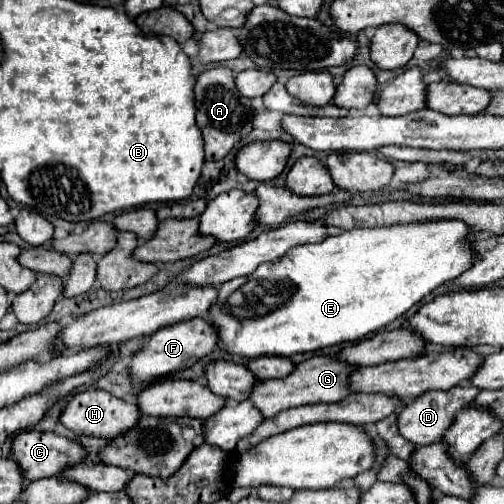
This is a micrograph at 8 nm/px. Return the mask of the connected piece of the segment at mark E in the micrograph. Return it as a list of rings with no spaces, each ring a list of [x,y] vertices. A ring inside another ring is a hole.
[[[458,220],[336,232],[322,242],[292,248],[282,258],[258,266],[250,276],[240,276],[222,284],[214,306],[208,310],[208,322],[216,328],[220,348],[232,356],[244,358],[260,358],[264,354],[292,356],[360,340],[394,322],[444,282],[466,272],[476,260],[470,252],[472,240],[466,240],[468,232],[470,228]]]

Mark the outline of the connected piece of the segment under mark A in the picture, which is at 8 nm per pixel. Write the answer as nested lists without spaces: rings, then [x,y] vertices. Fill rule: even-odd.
[[[212,68],[206,70],[198,76],[196,80],[196,122],[204,134],[204,150],[206,150],[206,160],[220,160],[224,158],[240,140],[242,136],[252,132],[252,118],[254,118],[254,108],[250,98],[242,96],[234,84],[236,74],[230,68]]]

